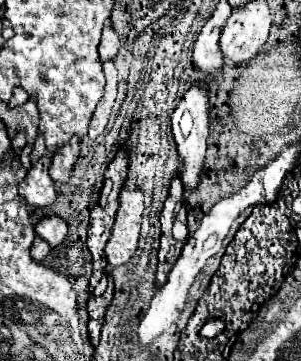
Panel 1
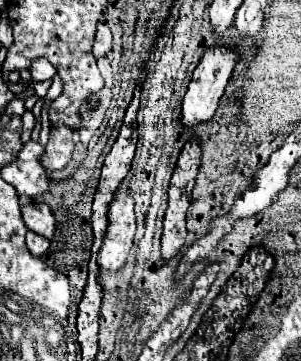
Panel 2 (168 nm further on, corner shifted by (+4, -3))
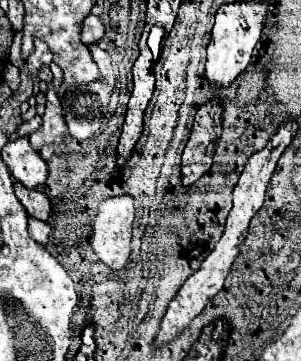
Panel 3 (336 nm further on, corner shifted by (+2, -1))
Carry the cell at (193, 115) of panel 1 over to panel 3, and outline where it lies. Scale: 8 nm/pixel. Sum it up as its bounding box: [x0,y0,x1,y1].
[205,2,267,88]

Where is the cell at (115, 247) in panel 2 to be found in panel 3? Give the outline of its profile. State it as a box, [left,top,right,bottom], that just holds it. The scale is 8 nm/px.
[91,196,133,270]

